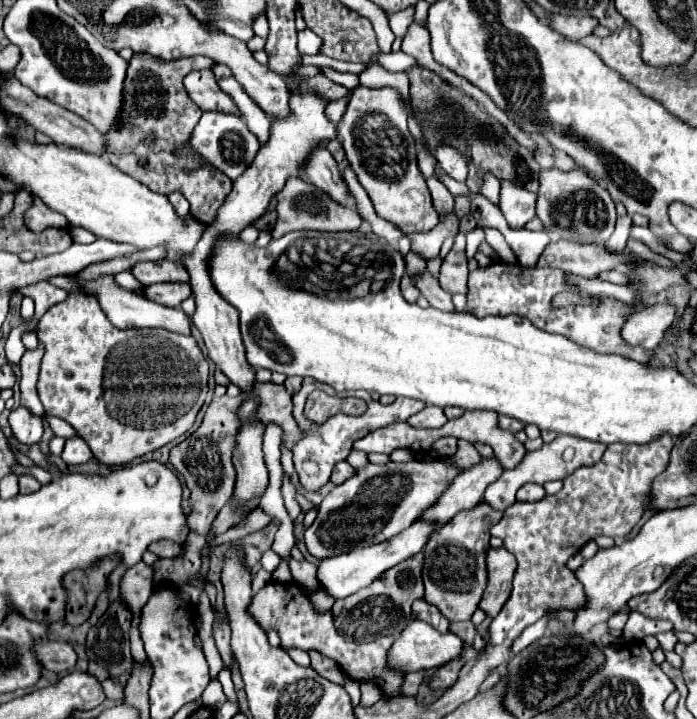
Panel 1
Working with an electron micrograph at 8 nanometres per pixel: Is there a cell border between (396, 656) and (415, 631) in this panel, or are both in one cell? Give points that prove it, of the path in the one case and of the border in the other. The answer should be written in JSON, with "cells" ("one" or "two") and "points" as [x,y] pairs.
{"cells":"one","points":[[410,646]]}

